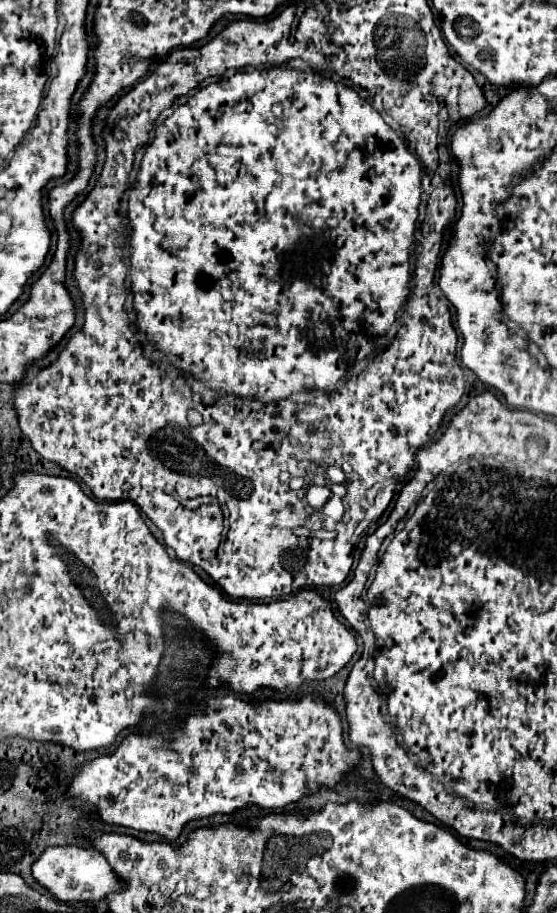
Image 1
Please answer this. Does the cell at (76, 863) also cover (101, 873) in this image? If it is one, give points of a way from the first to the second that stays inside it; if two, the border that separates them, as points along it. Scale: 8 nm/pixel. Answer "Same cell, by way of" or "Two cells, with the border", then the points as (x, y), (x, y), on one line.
Same cell, by way of (89, 871)

